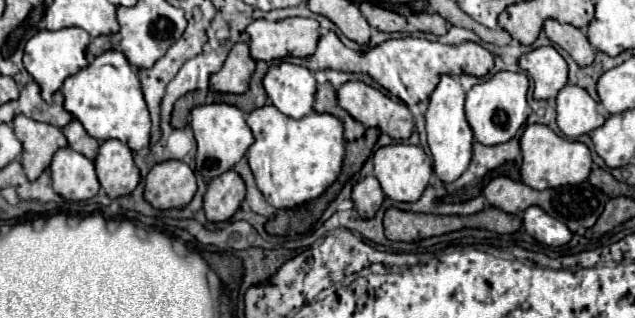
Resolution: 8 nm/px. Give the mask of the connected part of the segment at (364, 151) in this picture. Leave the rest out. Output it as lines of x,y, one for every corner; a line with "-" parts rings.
368,129
366,135
358,141
352,141
346,145
346,155
344,155
344,167
342,167
342,181
346,181
348,177
352,177
354,173
358,173
364,165
364,161
370,157
372,147
378,139
378,129

